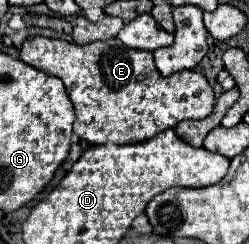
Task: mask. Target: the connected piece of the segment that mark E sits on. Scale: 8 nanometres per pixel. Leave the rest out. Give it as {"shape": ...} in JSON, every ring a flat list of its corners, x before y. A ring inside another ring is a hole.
{"shape":[[35,36,23,42,21,60,49,76,57,76,63,80,67,94,75,106,75,124,73,132,89,142,89,144,137,144,153,138,157,132,167,128,175,128,181,120,201,120,207,118,215,106,215,94,209,86,207,78,195,70,183,70,179,74,163,78,153,62,151,52,125,48,117,38,107,42,91,42,91,44,71,44,65,40,51,40,43,36]]}

